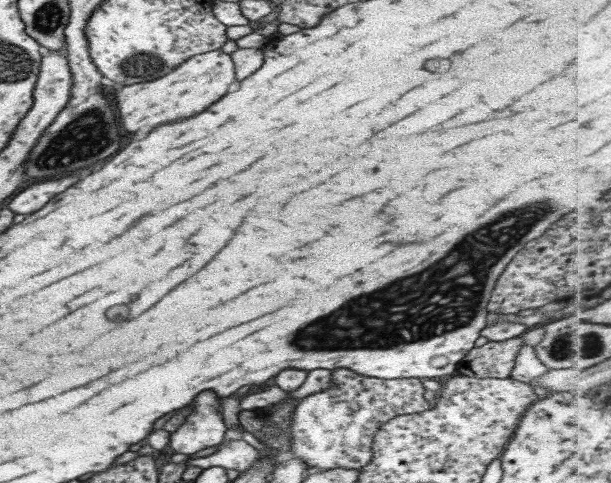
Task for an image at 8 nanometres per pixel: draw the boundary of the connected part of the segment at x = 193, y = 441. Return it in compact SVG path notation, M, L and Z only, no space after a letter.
M201 391L193 399L193 411L185 417L183 425L169 437L169 447L174 453L191 455L204 447L219 445L225 435L223 418L217 411L220 401L209 391Z

